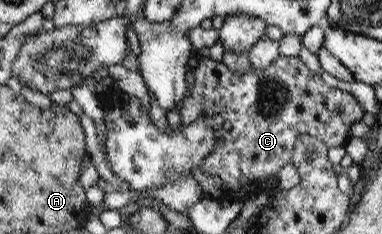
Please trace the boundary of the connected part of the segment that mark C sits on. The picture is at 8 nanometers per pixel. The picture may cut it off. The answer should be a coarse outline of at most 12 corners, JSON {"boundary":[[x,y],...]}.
{"boundary":[[298,56],[244,74],[202,57],[181,122],[208,118],[204,174],[238,194],[364,116]]}

